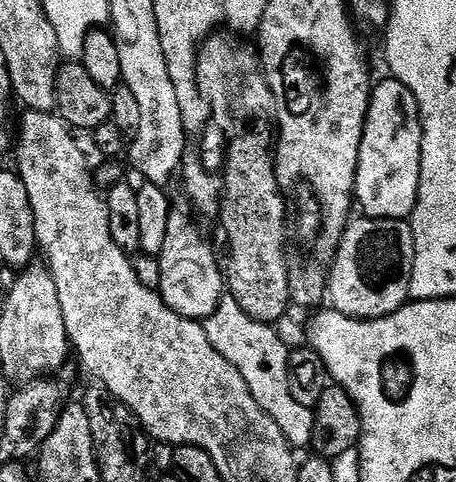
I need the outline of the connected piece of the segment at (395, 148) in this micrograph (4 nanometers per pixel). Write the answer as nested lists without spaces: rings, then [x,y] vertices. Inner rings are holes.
[[[384,77],[384,82],[371,86],[371,102],[367,105],[367,119],[363,124],[363,135],[359,144],[359,159],[355,165],[354,201],[371,218],[392,220],[410,219],[419,190],[420,142],[423,139],[423,125],[419,119],[419,105],[413,92],[405,88],[396,78]]]

